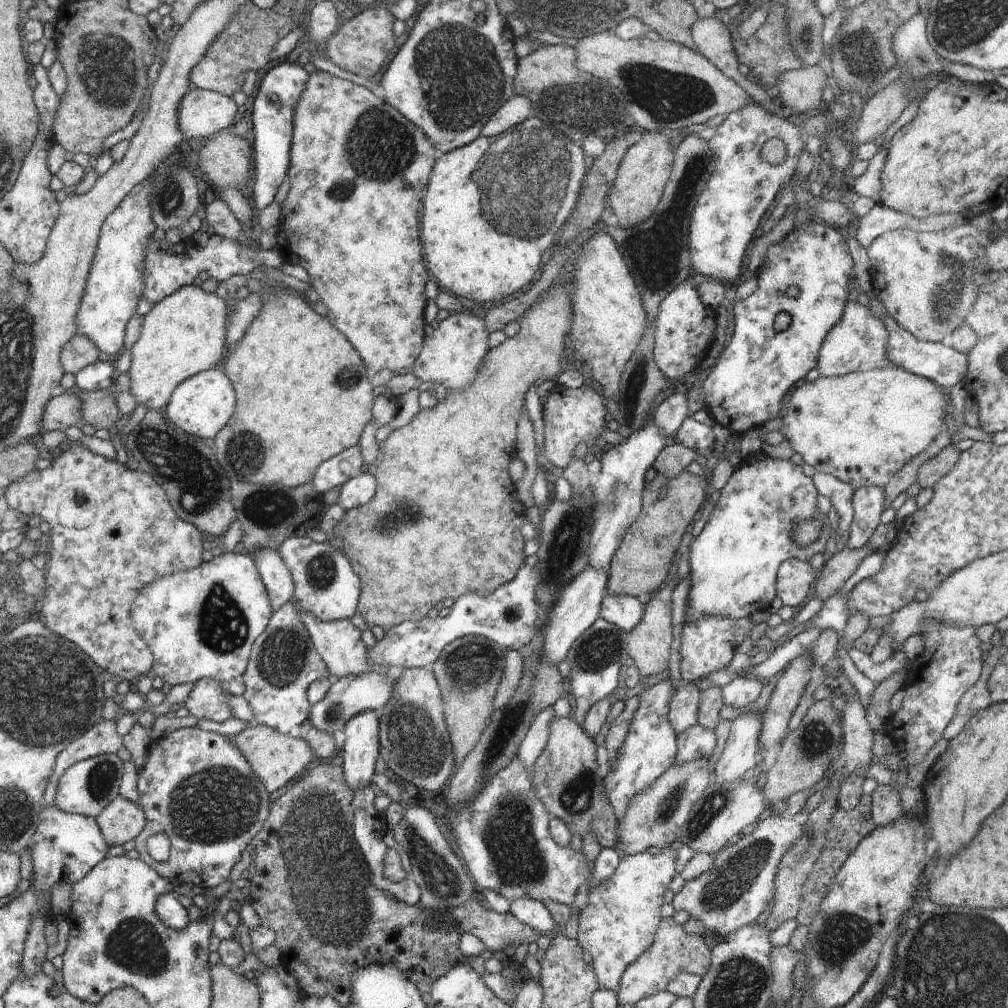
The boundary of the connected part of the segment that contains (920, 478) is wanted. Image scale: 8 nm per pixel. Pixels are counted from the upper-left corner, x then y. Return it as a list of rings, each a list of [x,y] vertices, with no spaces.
[[[956,445],[944,447],[934,458],[919,465],[916,484],[922,488],[933,488],[943,476],[953,470],[960,455],[961,451]]]

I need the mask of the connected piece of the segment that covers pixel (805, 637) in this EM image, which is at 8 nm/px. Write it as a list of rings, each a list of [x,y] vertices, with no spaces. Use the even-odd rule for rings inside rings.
[[[812,627],[798,634],[795,638],[778,647],[766,661],[756,665],[751,671],[742,673],[742,676],[762,676],[762,678],[780,673],[788,667],[795,658],[801,657],[814,646],[817,638],[826,632],[825,628]]]

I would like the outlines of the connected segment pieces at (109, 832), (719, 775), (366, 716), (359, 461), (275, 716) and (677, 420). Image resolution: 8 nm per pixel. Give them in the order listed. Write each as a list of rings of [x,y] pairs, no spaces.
[[[118,794],[95,821],[107,845],[123,846],[144,830],[145,814],[137,804]]]
[[[763,713],[743,714],[731,723],[729,736],[714,769],[714,784],[723,785],[744,778],[758,761],[759,732]]]
[[[367,710],[352,717],[345,726],[342,768],[346,786],[354,791],[372,786],[379,753],[379,715]]]
[[[358,444],[348,447],[345,451],[318,465],[311,483],[321,495],[324,495],[328,490],[358,476],[364,469],[363,454]]]
[[[291,601],[273,611],[266,630],[254,641],[243,677],[246,684],[243,696],[254,711],[255,724],[260,723],[288,735],[290,729],[308,722],[311,704],[306,689],[311,682],[331,678],[331,674]]]
[[[676,392],[663,402],[650,414],[660,430],[673,440],[675,432],[680,428],[684,419],[688,416],[688,392]]]

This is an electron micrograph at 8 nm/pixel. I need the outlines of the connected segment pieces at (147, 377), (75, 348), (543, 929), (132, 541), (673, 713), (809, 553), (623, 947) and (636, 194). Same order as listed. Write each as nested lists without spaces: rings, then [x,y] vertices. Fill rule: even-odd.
[[[186,285],[176,290],[170,296],[158,301],[148,314],[144,315],[144,322],[140,338],[132,346],[132,360],[129,368],[131,390],[137,404],[143,404],[149,411],[161,413],[168,404],[173,390],[187,378],[199,372],[214,369],[228,349],[225,340],[227,326],[227,305],[225,300],[216,293],[204,291],[202,287]]]
[[[76,333],[60,353],[60,362],[66,375],[76,374],[100,358],[99,348],[83,334]]]
[[[517,898],[509,901],[509,912],[523,925],[529,926],[539,934],[550,934],[554,930],[555,922],[548,909],[540,901],[531,898]]]
[[[68,442],[63,446],[63,448],[63,453],[58,456],[58,458],[54,460],[52,459],[52,467],[44,470],[36,469],[31,473],[28,473],[18,482],[12,483],[4,493],[6,502],[14,510],[24,513],[25,515],[38,515],[51,526],[50,533],[44,540],[44,548],[48,554],[48,563],[44,570],[47,585],[45,592],[40,597],[42,600],[40,619],[52,632],[63,636],[66,640],[72,641],[79,649],[82,649],[88,656],[90,656],[90,658],[92,658],[106,676],[114,679],[116,678],[118,681],[128,680],[128,682],[134,683],[138,677],[151,675],[154,657],[150,647],[146,644],[146,641],[143,640],[142,636],[140,636],[138,631],[133,627],[130,605],[137,598],[139,590],[143,586],[153,583],[156,579],[159,579],[164,575],[172,575],[173,573],[181,573],[198,568],[203,563],[202,542],[206,536],[192,523],[178,518],[178,515],[171,507],[164,489],[153,479],[153,476],[150,476],[142,470],[133,471],[128,469],[126,465],[117,462],[116,459],[108,460],[103,456],[95,455],[82,444]],[[78,498],[82,498],[82,502],[78,502],[78,504],[94,506],[94,520],[92,520],[92,524],[86,526],[86,528],[68,528],[68,526],[62,526],[60,520],[58,520],[58,508],[60,508],[62,504],[66,504],[66,502],[70,502],[70,504],[76,506],[76,500],[78,500]]]
[[[682,683],[672,695],[667,717],[677,734],[697,723],[700,693],[694,683]]]
[[[762,452],[743,458],[721,489],[720,497],[709,515],[708,522],[690,544],[691,587],[686,599],[688,615],[685,618],[728,617],[736,620],[750,616],[756,610],[767,611],[770,608],[770,601],[777,596],[775,580],[779,566],[791,558],[809,561],[815,554],[823,554],[826,550],[826,542],[832,529],[828,515],[818,510],[816,503],[818,494],[813,480],[804,474],[801,466],[793,464],[790,459],[775,459]],[[780,496],[790,498],[789,510],[780,510]],[[800,519],[818,519],[822,523],[818,540],[805,549],[799,547],[793,539],[793,524]]]
[[[663,849],[659,856],[648,852],[619,860],[615,872],[597,887],[590,887],[586,906],[579,910],[577,943],[590,954],[599,986],[616,992],[622,974],[654,940],[664,904],[664,893],[676,876],[676,852]]]
[[[645,132],[642,138],[625,152],[617,170],[616,180],[609,188],[610,206],[623,229],[636,226],[654,214],[673,165],[673,147],[665,132]]]

